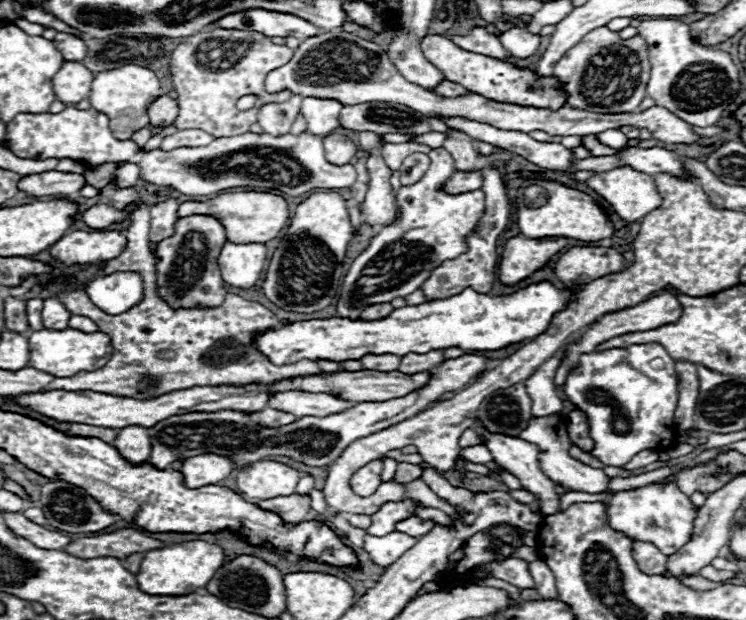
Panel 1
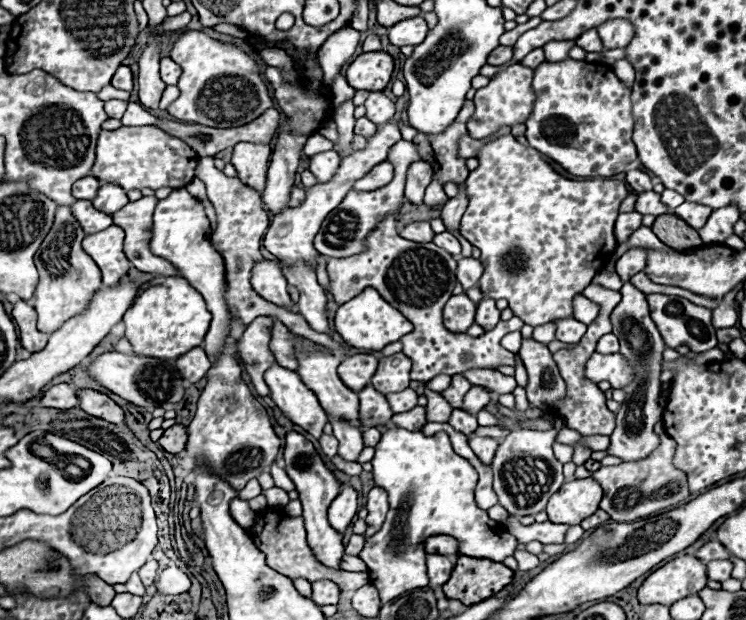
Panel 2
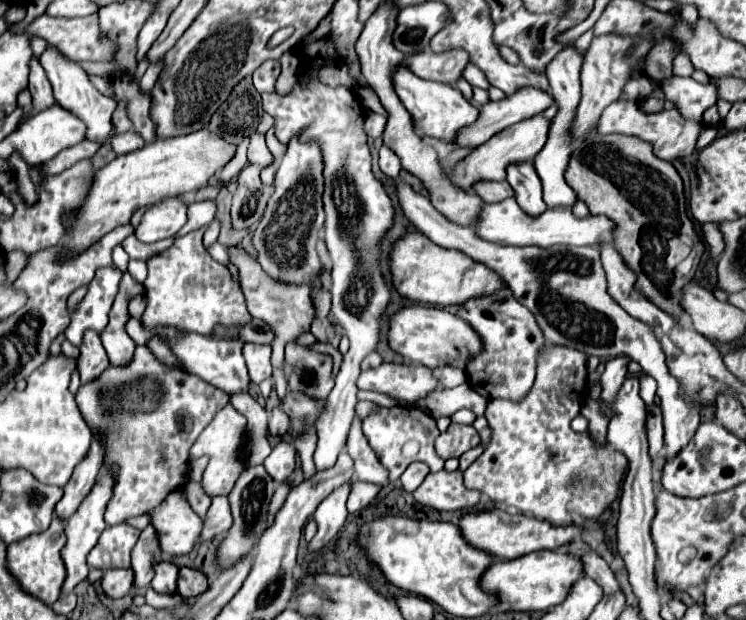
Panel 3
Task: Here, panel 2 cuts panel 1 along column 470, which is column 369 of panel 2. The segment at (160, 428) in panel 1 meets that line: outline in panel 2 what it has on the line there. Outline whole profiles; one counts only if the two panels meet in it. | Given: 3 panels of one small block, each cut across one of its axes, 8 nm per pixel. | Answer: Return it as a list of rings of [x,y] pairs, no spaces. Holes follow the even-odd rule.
[[[356,354],[340,362],[338,376],[350,390],[360,392],[370,382],[376,368],[378,368],[378,360],[372,354]]]

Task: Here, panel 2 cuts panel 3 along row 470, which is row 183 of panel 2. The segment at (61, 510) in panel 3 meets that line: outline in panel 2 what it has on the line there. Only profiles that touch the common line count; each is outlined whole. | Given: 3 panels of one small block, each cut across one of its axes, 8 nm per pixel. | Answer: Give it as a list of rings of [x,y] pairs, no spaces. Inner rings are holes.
[[[86,176],[86,178],[80,178],[78,182],[74,182],[74,186],[72,186],[72,194],[74,194],[76,200],[92,200],[94,194],[98,192],[98,188],[100,188],[98,178],[94,178],[94,176]]]

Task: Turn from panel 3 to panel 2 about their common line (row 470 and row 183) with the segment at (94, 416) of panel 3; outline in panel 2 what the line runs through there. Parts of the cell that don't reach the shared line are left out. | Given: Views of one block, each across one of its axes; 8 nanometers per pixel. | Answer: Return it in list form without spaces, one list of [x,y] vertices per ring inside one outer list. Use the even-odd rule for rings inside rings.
[[[122,126],[118,130],[100,132],[98,144],[96,144],[96,160],[90,174],[94,174],[94,178],[98,178],[100,182],[114,182],[124,190],[142,190],[142,188],[158,190],[166,186],[184,188],[186,184],[192,182],[194,168],[196,168],[196,152],[180,138],[170,138],[170,134],[162,132],[156,126]]]

